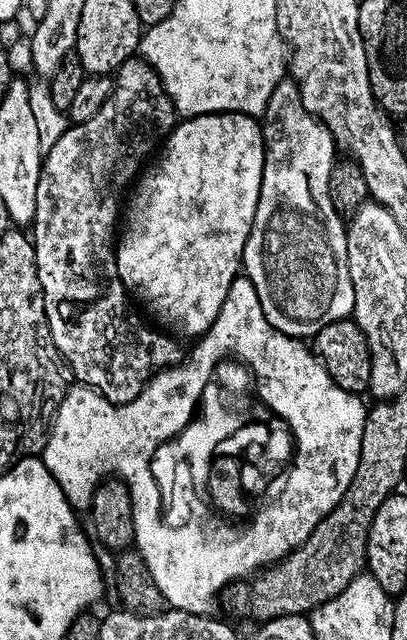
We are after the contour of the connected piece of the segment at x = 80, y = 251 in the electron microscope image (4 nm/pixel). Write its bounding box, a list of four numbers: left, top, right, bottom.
[33,57,185,404]

